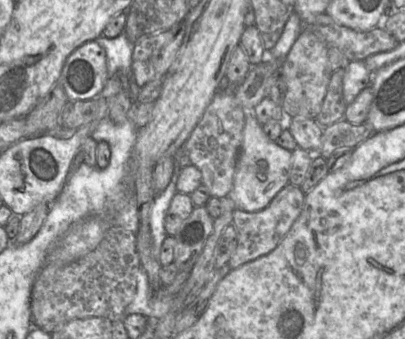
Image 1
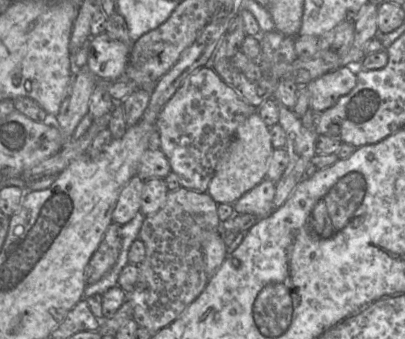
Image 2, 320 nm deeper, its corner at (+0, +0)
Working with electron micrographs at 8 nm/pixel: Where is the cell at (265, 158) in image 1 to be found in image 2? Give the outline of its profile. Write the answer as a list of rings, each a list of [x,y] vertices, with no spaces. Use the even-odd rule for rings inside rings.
[[[254,112],[239,125],[233,139],[220,157],[208,184],[207,194],[217,204],[234,204],[243,194],[267,178],[266,173],[273,150],[269,128],[259,114]]]

